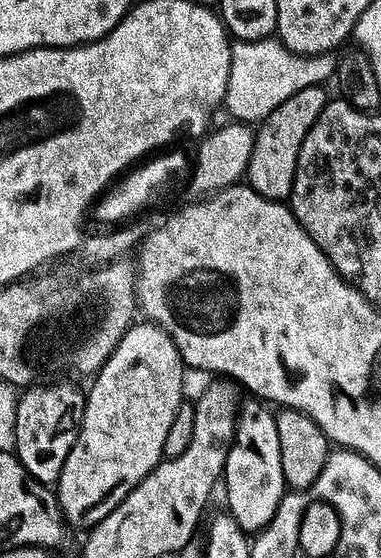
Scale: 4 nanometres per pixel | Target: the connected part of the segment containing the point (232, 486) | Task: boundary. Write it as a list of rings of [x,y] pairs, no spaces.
[[[249,401],[244,403],[240,411],[231,445],[224,455],[223,486],[225,482],[225,494],[229,497],[228,513],[233,515],[245,534],[256,536],[275,518],[275,512],[286,496],[287,487],[283,476],[283,456],[279,448],[276,417],[272,413],[269,415],[260,401]]]

